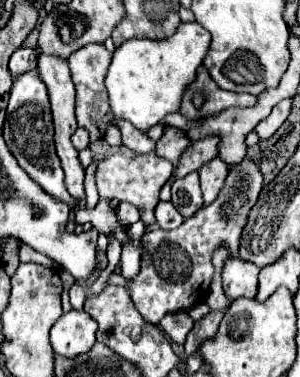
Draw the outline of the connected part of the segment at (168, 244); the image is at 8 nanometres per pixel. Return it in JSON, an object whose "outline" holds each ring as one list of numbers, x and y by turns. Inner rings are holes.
{"outline":[[242,160,228,172,226,184,218,194,216,202,204,210,198,210,176,230,162,230,156,224,150,226,140,238,142,262,140,272,130,280,128,292,138,312,152,324,158,324,170,312,186,312,208,294,208,284,214,274,212,252,220,244,230,244,234,256,238,254,238,240,252,206,262,190,262,174,250,160],[174,250,184,252,174,252]]}

